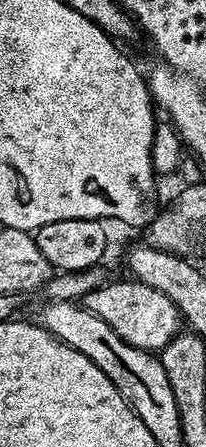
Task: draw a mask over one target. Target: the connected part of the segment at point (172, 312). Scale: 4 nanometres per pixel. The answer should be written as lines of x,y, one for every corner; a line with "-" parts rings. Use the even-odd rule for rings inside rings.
127,280
107,282
106,285
89,292
83,298
82,304
103,319
126,343
146,352
160,351
179,332
181,315
164,293
138,280

